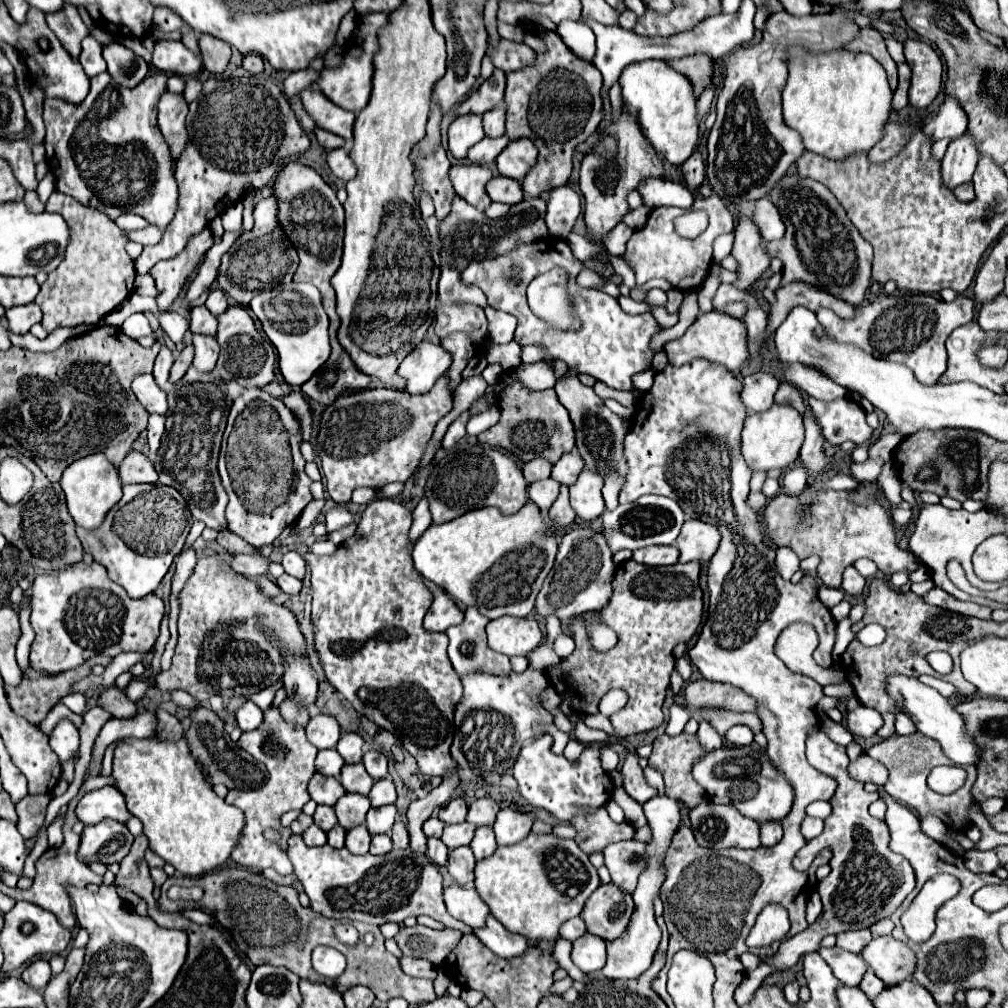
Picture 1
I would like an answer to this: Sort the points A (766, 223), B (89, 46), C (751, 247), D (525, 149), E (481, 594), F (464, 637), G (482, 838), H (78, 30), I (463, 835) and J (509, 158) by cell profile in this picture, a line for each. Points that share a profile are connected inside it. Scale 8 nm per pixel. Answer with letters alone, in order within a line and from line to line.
A
B
C
D J
E
F
G
H
I

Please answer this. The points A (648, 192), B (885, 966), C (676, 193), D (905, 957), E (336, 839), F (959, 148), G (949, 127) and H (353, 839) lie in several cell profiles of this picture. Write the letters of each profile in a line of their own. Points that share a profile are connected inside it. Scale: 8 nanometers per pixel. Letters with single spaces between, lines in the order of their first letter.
A C
B D
E
F
G
H

